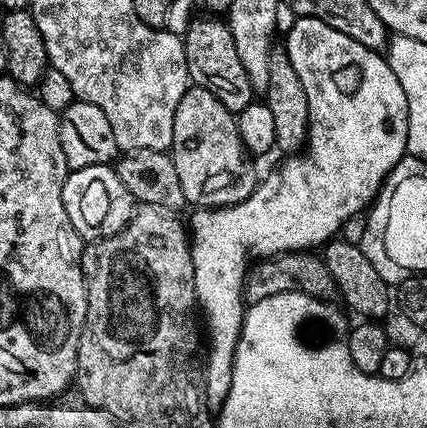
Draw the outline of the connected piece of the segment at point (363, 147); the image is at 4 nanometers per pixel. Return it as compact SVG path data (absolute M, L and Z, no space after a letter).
M299 16L297 19L293 21L295 24L291 26L290 29L286 32L286 45L284 45L284 51L286 53L287 58L292 62L292 70L296 70L296 74L300 74L300 83L304 86L304 94L308 94L308 122L310 123L308 127L306 127L306 144L308 145L308 149L310 148L310 153L307 156L302 156L303 154L294 154L289 158L283 159L286 160L282 164L282 168L278 168L275 172L270 172L266 176L266 181L255 183L254 192L248 197L244 198L244 202L240 202L239 204L233 204L231 208L199 208L197 210L191 211L190 216L190 224L188 220L188 239L190 242L190 257L192 258L192 266L194 267L194 294L196 297L197 307L200 309L201 315L202 312L206 315L206 332L210 335L210 353L205 353L204 356L204 395L206 397L206 403L210 406L221 406L223 402L226 400L226 395L228 394L228 390L232 386L232 366L234 365L234 351L236 350L236 346L238 345L238 339L240 338L240 334L242 333L242 318L244 315L244 301L243 301L243 288L246 282L246 273L250 271L252 265L255 262L259 262L264 260L267 257L276 257L284 252L305 252L307 250L317 249L319 246L325 245L327 242L335 239L341 233L342 227L348 221L348 218L356 215L358 213L365 213L367 211L369 204L373 202L374 195L378 192L378 187L383 183L384 185L390 179L390 171L396 167L397 164L402 161L402 157L407 155L406 143L408 142L408 98L404 94L404 86L400 86L400 78L396 78L396 74L392 74L392 66L386 60L385 55L381 51L375 50L373 48L369 48L368 46L364 46L360 42L356 42L356 38L348 38L348 34L340 34L340 30L336 30L332 26L328 26L324 22L320 22L320 18L308 18L307 16Z

